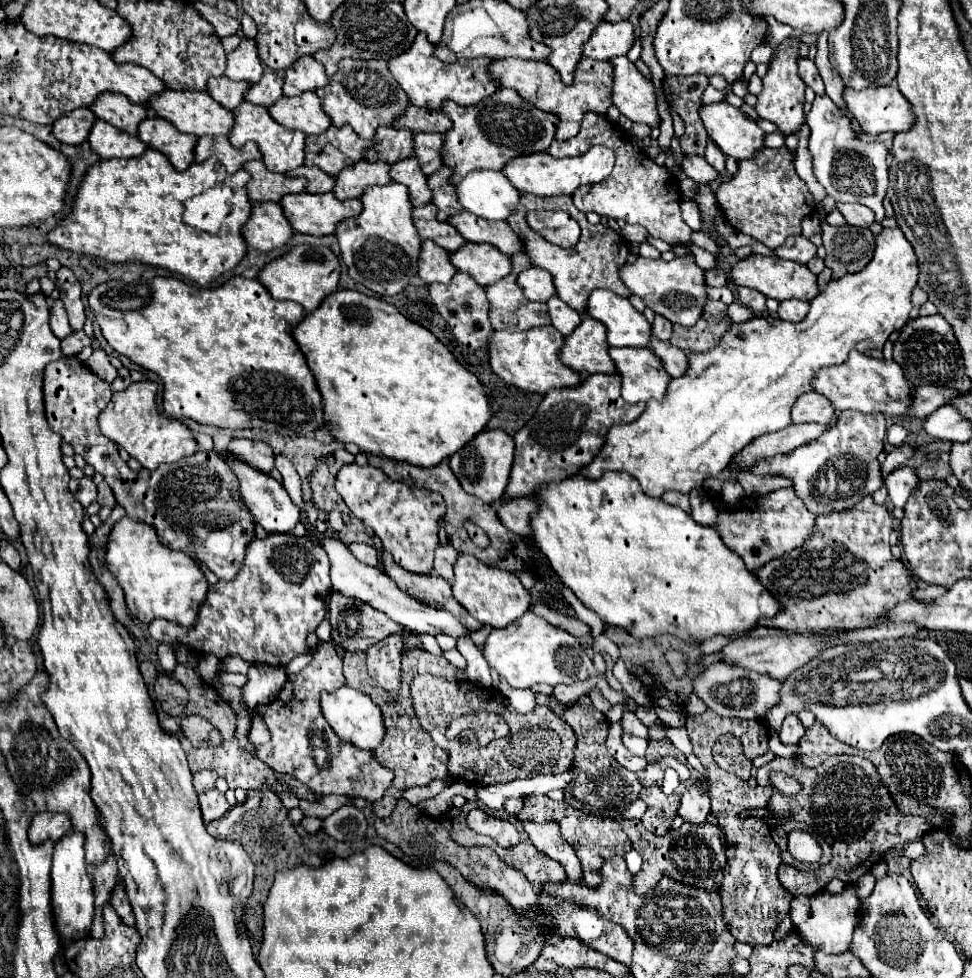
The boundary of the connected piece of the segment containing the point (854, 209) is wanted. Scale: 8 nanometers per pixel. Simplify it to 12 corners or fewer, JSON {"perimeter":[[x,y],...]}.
{"perimeter":[[837,204],[845,220],[859,228],[875,222],[863,204]]}

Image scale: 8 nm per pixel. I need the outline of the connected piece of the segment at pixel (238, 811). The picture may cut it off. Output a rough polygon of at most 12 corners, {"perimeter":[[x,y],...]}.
{"perimeter":[[249,790],[209,834],[239,840],[255,864],[243,922],[263,936],[273,874],[321,866],[271,790]]}

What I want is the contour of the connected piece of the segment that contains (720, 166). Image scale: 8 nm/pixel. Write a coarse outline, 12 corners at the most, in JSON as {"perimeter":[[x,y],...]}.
{"perimeter":[[715,142],[707,144],[705,160],[719,172],[725,170],[725,154]]}

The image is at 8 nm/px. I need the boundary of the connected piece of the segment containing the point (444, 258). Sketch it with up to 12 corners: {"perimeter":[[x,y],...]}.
{"perimeter":[[423,240],[419,278],[449,284],[457,270],[449,252]]}

